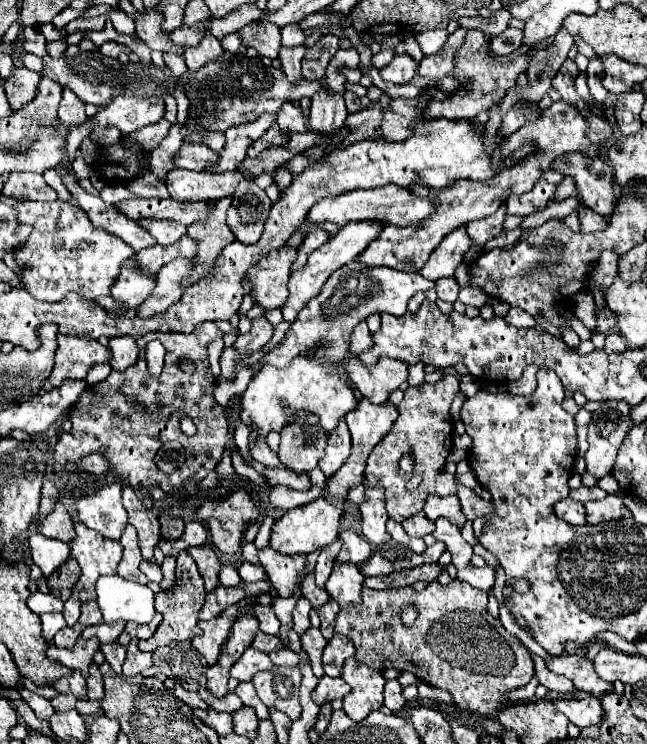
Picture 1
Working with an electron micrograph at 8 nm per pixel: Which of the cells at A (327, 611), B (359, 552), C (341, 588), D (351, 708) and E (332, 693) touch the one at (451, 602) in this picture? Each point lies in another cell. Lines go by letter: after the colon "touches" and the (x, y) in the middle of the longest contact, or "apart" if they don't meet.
A: touches (335, 619)
B: apart
C: touches (355, 604)
D: touches (367, 665)
E: apart

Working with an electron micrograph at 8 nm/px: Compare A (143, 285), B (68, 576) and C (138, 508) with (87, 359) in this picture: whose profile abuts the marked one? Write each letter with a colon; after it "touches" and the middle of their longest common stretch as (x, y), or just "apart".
A: apart
B: apart
C: apart

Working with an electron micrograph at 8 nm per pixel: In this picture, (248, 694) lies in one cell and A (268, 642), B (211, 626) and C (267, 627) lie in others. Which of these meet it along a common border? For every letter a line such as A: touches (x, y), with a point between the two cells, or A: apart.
A: apart
B: apart
C: apart

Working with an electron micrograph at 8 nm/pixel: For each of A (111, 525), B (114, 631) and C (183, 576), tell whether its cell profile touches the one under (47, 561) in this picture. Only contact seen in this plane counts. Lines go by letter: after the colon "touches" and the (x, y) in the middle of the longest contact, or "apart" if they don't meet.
A: apart
B: apart
C: apart

